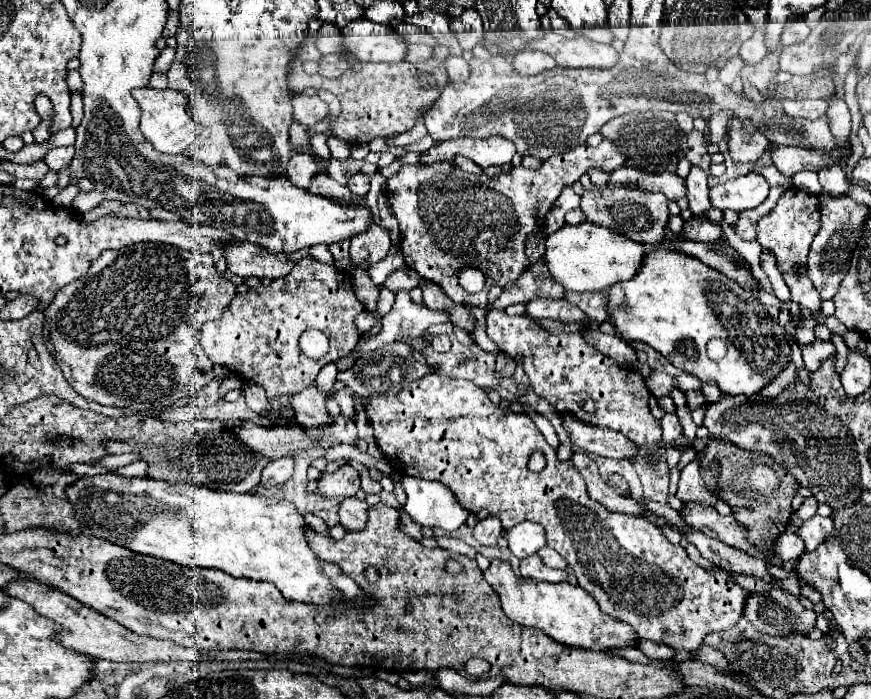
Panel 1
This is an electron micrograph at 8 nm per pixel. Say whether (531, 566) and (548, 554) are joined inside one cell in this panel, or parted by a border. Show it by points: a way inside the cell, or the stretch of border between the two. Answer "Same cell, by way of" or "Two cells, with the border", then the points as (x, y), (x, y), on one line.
Two cells, with the border (537, 554), (540, 555), (540, 557), (543, 559), (543, 562), (551, 569), (566, 570)

